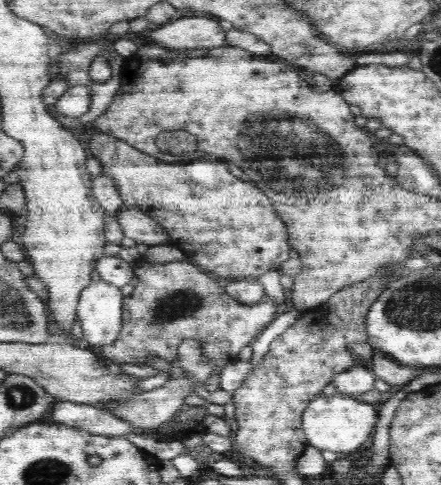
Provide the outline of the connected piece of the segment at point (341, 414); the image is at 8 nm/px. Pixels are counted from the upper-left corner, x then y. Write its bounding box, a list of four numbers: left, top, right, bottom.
[302,396,379,457]

